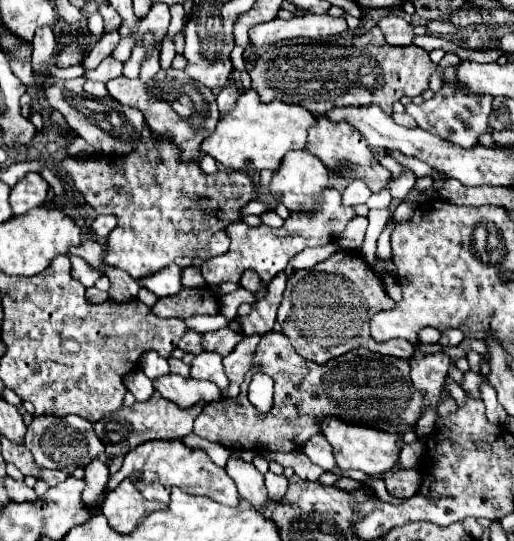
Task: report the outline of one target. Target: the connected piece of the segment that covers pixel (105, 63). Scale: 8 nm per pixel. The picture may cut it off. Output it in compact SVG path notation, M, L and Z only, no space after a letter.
M108 56L100 63L100 65L90 71L85 71L84 77L86 79L108 82L122 75L123 63L116 60L112 56Z

